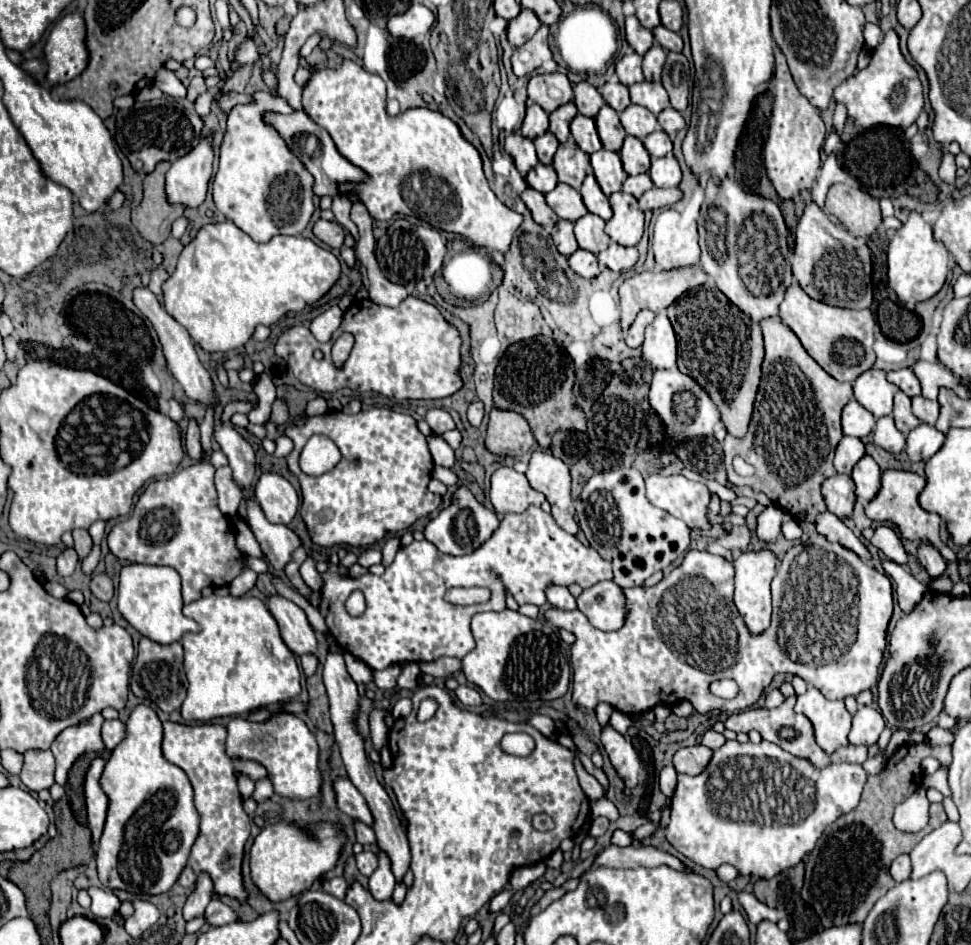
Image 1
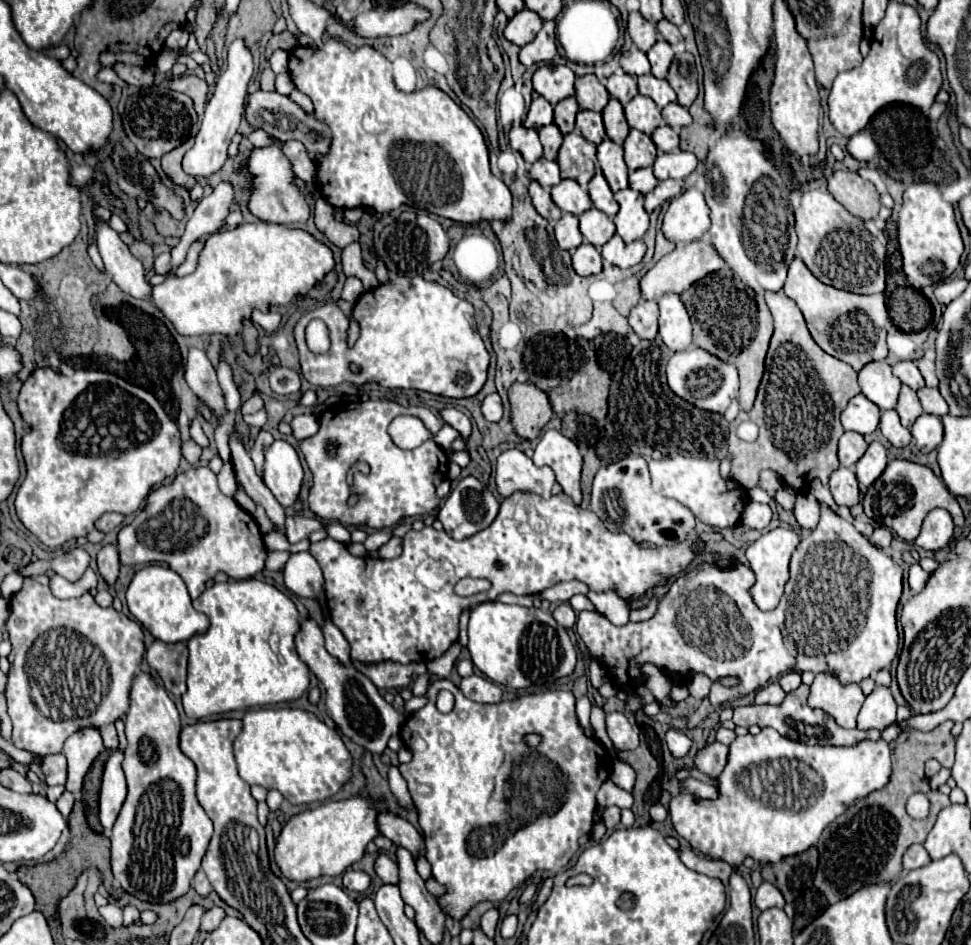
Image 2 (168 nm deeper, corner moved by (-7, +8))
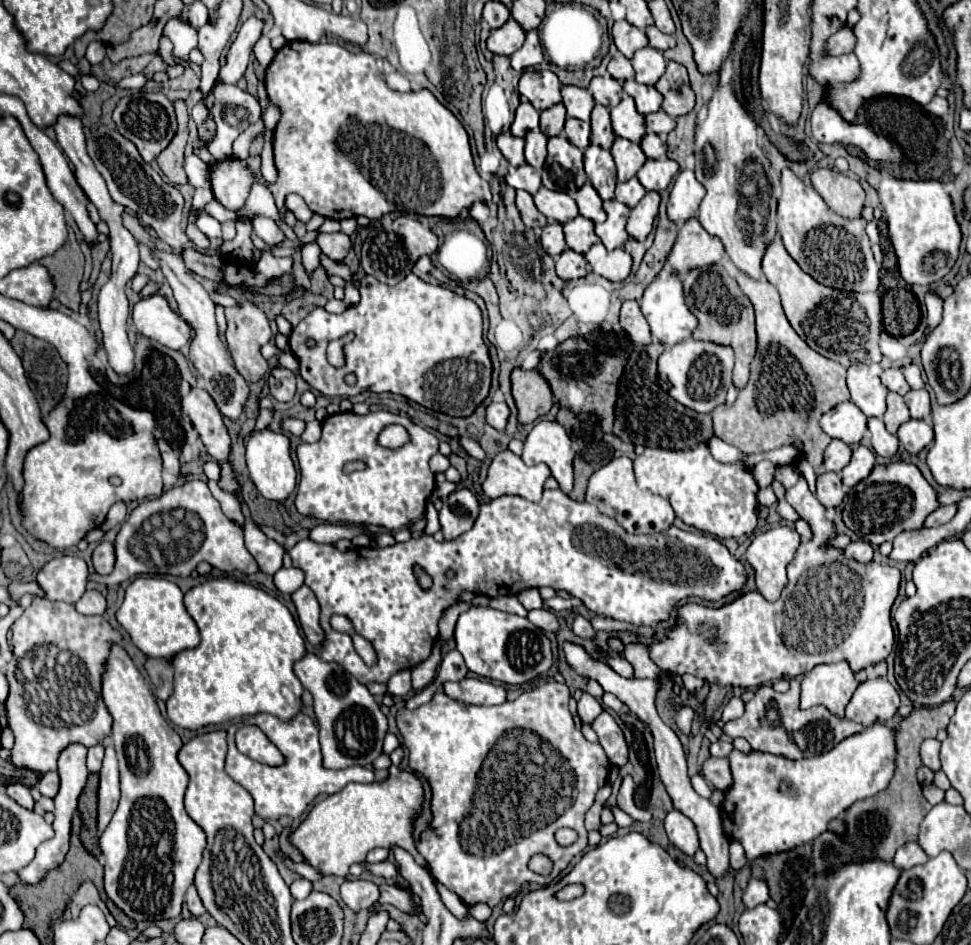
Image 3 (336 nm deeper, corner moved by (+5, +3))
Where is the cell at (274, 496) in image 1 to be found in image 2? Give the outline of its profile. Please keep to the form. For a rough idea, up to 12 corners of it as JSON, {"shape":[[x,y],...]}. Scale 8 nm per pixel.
{"shape":[[274,440],[264,456],[264,484],[284,508],[304,478],[296,450]]}

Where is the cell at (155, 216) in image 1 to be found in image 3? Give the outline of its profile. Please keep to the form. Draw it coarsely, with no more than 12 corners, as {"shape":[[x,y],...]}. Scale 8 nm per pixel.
{"shape":[[176,101],[178,131],[156,157],[160,169],[174,185],[188,183],[182,169],[188,141],[188,111]]}

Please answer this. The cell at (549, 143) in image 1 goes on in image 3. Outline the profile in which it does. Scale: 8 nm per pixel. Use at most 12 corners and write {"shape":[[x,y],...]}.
{"shape":[[542,131],[524,137],[528,165],[542,169],[546,141]]}

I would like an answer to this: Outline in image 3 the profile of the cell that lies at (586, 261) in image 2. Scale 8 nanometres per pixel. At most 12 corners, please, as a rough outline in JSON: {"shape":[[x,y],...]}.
{"shape":[[566,249],[556,273],[570,281],[586,275],[584,255]]}

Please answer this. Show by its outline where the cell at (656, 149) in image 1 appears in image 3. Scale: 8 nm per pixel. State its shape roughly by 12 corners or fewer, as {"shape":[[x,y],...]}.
{"shape":[[656,133],[642,139],[642,151],[648,159],[666,155],[666,143]]}

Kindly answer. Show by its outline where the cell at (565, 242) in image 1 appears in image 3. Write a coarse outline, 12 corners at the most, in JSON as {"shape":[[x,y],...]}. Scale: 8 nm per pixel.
{"shape":[[550,221],[540,235],[550,257],[566,249],[562,225]]}

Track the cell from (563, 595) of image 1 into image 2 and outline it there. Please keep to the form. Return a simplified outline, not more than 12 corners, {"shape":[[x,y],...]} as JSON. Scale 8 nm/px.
{"shape":[[576,594],[570,600],[574,612],[594,610],[592,602],[584,594]]}

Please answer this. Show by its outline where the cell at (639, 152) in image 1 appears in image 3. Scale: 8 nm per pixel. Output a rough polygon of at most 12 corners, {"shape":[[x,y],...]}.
{"shape":[[616,137],[612,157],[620,183],[646,161],[640,145]]}

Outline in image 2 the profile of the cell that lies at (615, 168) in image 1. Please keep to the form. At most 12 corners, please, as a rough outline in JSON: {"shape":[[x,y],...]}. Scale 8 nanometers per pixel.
{"shape":[[612,140],[597,146],[597,160],[612,192],[628,186],[624,150]]}

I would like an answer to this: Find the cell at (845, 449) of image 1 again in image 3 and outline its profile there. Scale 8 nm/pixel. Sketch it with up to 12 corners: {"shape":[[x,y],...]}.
{"shape":[[832,439],[824,453],[824,471],[842,471],[852,449]]}

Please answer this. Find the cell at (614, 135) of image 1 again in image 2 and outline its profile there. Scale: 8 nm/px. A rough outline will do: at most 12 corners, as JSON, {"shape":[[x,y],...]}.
{"shape":[[610,98],[602,110],[606,138],[622,146],[630,132],[624,108]]}

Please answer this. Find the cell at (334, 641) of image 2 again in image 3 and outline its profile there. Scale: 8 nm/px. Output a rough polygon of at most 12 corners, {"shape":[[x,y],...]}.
{"shape":[[302,585],[292,593],[300,627],[318,647],[324,633],[318,625],[316,595]]}

